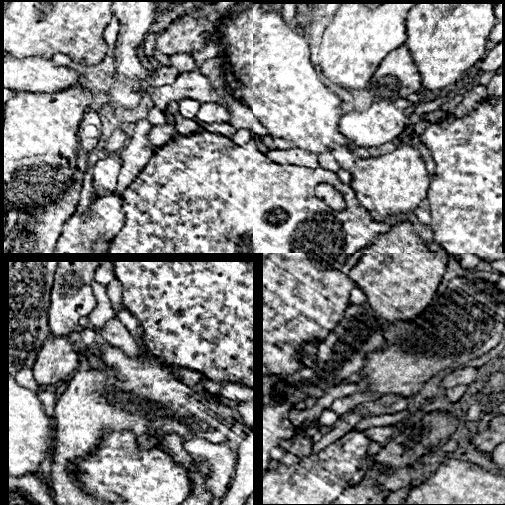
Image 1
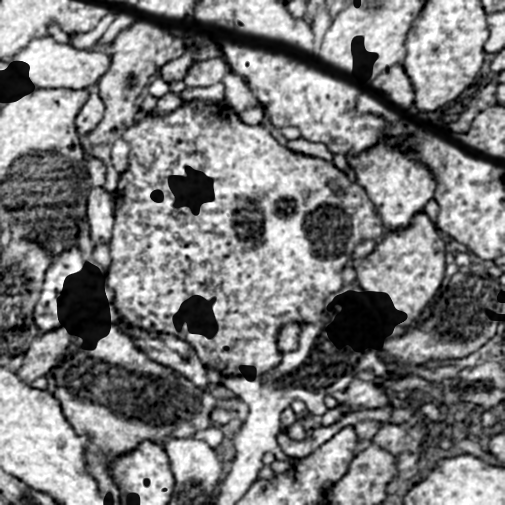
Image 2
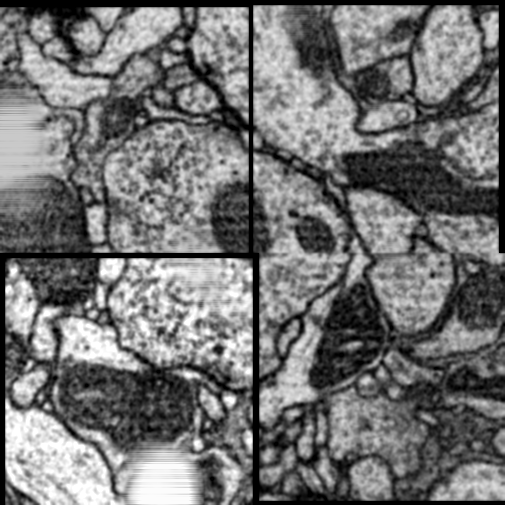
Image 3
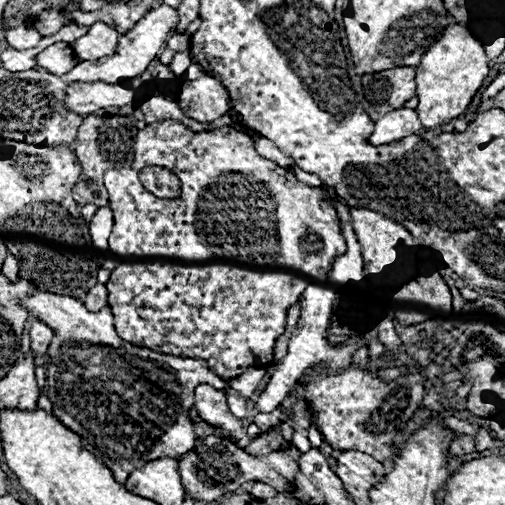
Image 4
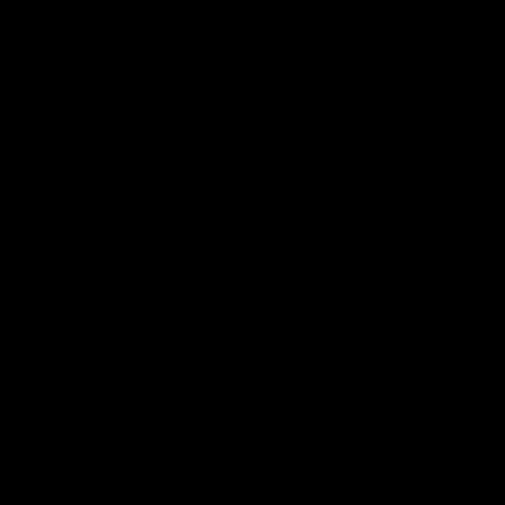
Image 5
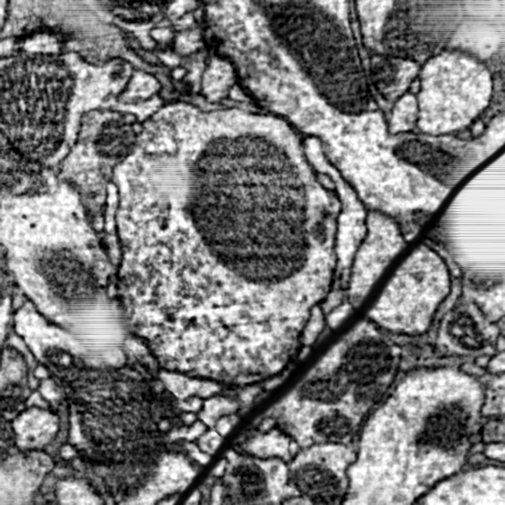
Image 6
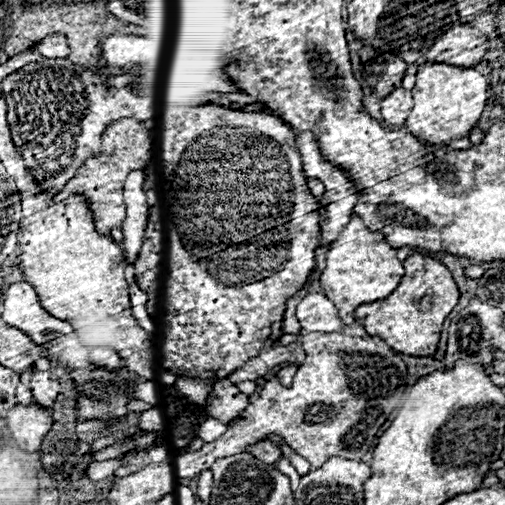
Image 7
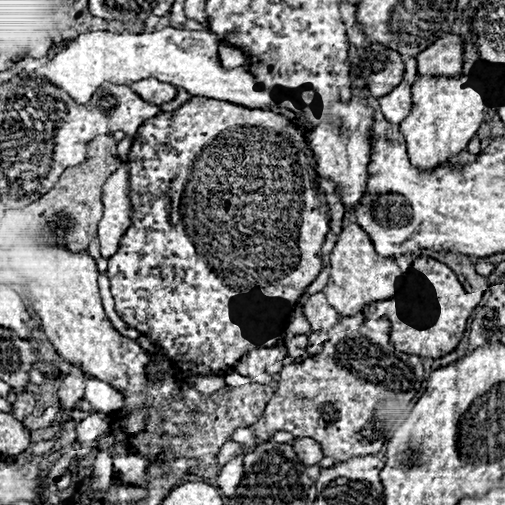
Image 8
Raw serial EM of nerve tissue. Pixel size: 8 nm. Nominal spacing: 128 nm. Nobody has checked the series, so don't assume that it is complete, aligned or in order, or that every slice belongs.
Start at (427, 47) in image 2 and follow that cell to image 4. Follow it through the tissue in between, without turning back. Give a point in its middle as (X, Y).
(449, 75)

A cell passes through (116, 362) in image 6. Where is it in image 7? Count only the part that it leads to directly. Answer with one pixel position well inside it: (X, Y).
(104, 356)

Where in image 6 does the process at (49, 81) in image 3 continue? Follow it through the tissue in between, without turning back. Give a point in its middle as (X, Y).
(142, 86)

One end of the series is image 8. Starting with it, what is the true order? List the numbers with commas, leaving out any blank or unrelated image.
8, 7, 6, 4, 3, 2, 1

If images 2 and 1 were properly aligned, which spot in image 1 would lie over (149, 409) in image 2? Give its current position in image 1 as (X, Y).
(156, 422)

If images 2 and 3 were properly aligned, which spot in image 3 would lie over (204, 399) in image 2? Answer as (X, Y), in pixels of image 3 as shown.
(206, 409)

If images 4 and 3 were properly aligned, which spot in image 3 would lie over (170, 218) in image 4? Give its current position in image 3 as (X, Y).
(169, 207)

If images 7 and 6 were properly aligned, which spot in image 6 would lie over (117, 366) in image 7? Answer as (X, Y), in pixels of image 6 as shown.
(117, 379)

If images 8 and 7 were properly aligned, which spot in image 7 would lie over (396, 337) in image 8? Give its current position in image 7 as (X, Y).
(374, 339)

